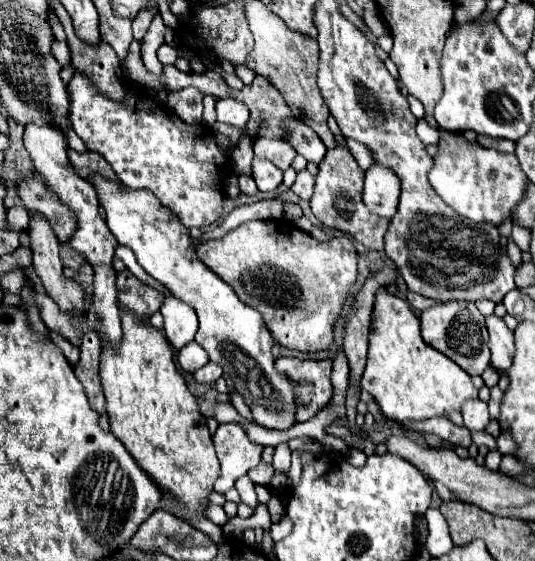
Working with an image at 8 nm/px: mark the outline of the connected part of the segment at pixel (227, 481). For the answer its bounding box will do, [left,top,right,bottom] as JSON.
[214,424,262,494]

